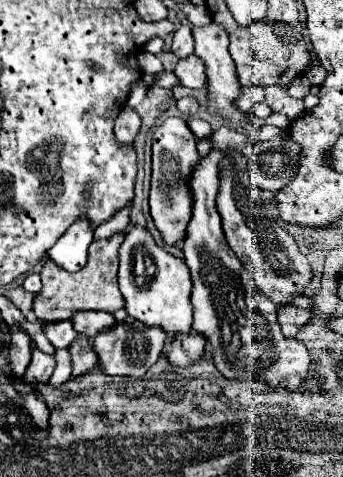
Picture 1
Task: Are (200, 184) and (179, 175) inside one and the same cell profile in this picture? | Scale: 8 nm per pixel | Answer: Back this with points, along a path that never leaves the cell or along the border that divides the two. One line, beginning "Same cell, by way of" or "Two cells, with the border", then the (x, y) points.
Two cells, with the border (181, 246), (186, 237), (186, 228), (192, 217), (192, 206), (194, 203), (189, 187), (190, 174), (193, 174), (195, 167), (197, 167), (202, 158)

